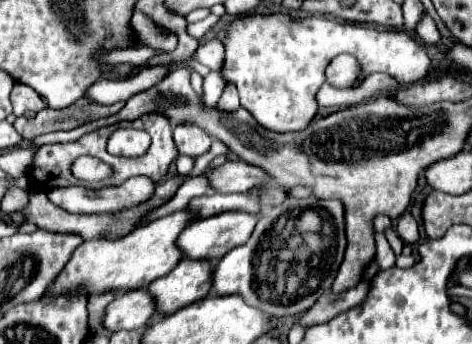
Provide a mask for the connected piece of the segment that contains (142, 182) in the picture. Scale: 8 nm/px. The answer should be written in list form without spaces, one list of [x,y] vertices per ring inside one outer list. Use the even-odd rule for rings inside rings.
[[[132,177],[120,187],[90,191],[84,187],[56,187],[48,191],[48,199],[70,213],[114,213],[146,201],[156,183],[148,177]]]

